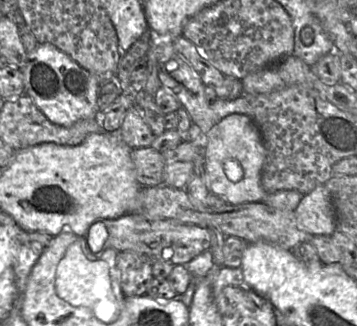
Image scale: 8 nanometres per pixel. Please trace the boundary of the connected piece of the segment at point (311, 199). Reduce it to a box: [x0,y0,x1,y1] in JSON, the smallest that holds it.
[295,184,336,236]

